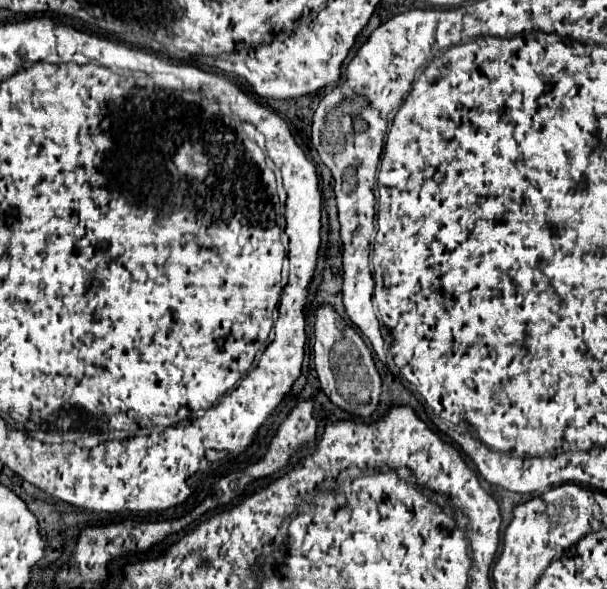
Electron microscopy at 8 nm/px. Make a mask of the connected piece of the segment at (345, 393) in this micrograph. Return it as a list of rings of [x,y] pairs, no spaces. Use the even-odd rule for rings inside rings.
[[[321,306],[315,320],[315,368],[327,398],[341,410],[369,420],[381,402],[381,376],[363,338],[331,308]]]

